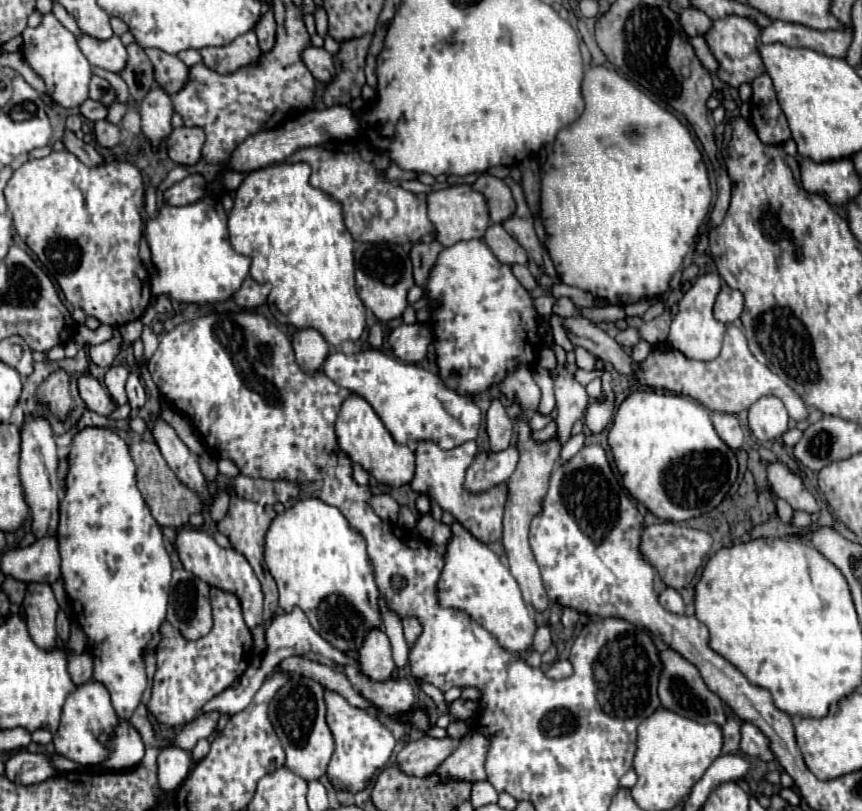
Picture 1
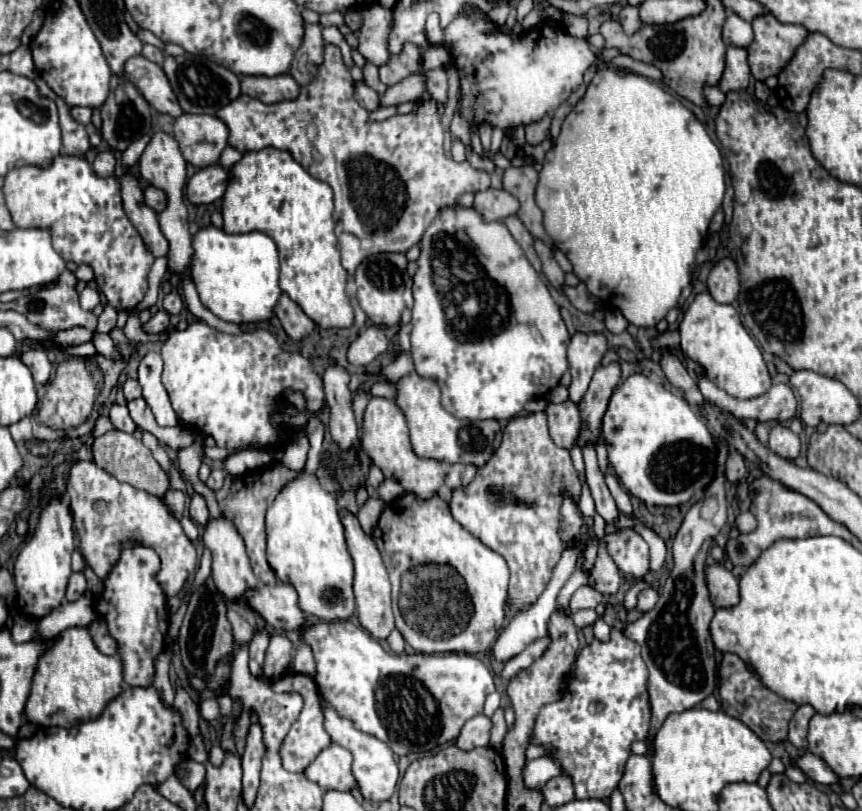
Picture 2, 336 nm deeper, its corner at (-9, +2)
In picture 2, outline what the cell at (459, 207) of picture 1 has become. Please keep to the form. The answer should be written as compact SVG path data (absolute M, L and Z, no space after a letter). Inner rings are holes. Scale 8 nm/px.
M485 189L475 195L475 209L483 213L485 221L499 221L519 211L519 201L505 189Z

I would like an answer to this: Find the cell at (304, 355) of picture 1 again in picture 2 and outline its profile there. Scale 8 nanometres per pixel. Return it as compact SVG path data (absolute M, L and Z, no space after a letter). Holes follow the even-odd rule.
M331 365L323 375L325 401L331 407L329 431L341 451L349 451L357 439L357 423L353 417L353 393L349 391L349 373Z

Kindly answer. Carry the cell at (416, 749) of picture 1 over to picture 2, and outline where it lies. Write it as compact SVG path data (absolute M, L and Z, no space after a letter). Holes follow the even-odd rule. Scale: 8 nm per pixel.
M477 715L473 719L469 719L463 729L461 729L461 735L457 737L455 745L459 745L461 749L469 751L469 749L475 749L475 747L485 747L489 745L489 737L491 737L491 719L485 717L485 715Z

